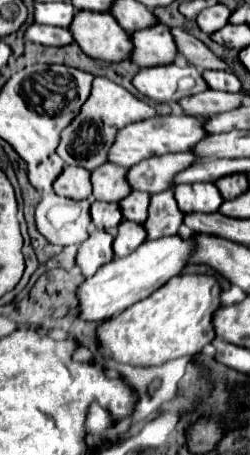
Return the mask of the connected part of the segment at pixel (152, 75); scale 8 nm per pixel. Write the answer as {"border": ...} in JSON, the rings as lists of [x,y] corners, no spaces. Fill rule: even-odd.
{"border":[[[169,64],[141,68],[133,76],[133,86],[139,94],[155,102],[177,102],[179,98],[193,96],[207,90],[201,72],[191,64]]]}

